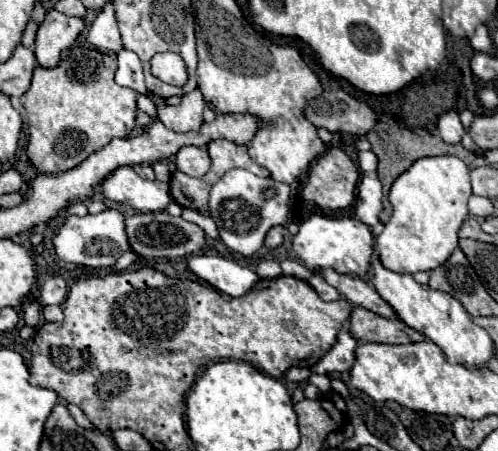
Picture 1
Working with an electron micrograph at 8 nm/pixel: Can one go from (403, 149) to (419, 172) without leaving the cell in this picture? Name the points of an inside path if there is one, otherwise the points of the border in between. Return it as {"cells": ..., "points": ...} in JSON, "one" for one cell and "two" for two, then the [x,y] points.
{"cells":"two","points":[[388,195],[394,181],[406,169],[409,169],[411,164],[414,164],[418,159],[422,159],[422,157],[453,155],[465,161],[471,170]]}

